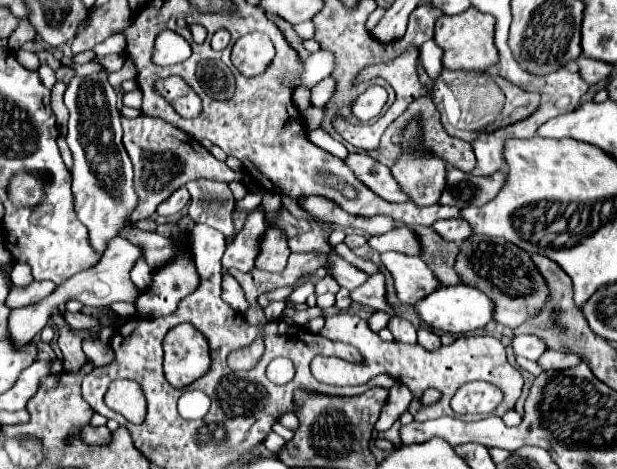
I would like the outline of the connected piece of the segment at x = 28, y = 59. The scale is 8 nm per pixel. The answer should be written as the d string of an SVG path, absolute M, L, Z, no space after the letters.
M20 49L20 51L16 53L16 57L20 59L20 63L22 63L24 67L28 67L28 69L32 69L32 71L36 71L36 69L40 67L36 53L30 53L30 51L24 51L24 49Z

